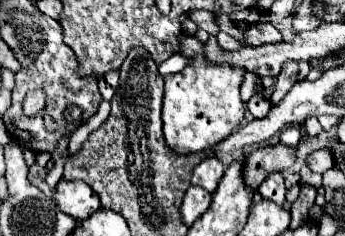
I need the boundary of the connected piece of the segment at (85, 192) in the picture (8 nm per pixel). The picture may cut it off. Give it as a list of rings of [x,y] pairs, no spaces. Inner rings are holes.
[[[60,180],[56,186],[56,202],[64,214],[76,220],[86,220],[96,210],[100,210],[100,198],[88,184],[80,180]]]

